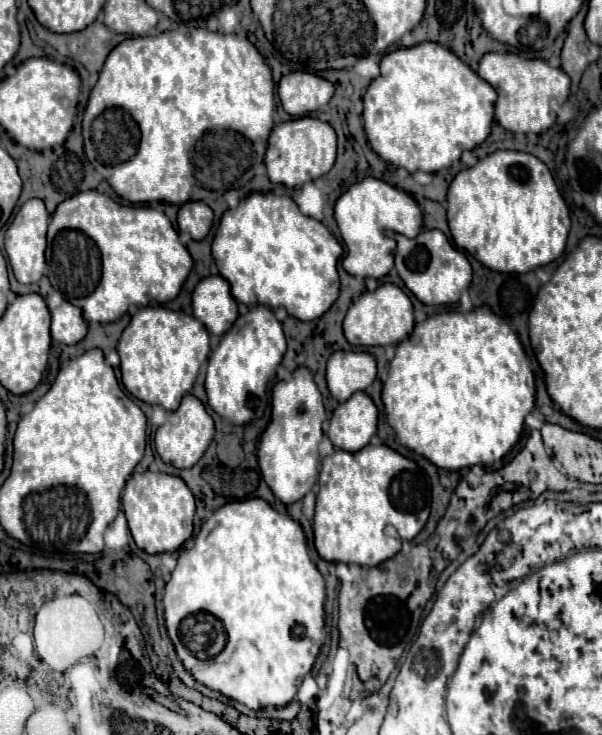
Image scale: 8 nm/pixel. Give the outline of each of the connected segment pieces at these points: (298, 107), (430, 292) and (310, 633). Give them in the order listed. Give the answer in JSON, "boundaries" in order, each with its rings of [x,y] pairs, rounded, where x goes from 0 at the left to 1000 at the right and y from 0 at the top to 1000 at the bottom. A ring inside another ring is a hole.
{"boundaries":[[[[487,97],[463,110],[467,143],[487,159],[527,151],[547,140],[553,127],[556,116],[550,110],[510,97]]],[[[719,312],[719,314],[699,314],[693,322],[676,325],[659,320],[659,344],[656,344],[656,363],[669,385],[699,412],[709,415],[736,415],[736,412],[756,412],[762,410],[766,396],[782,385],[782,361],[776,350],[759,341],[743,322]]],[[[410,679],[410,682],[387,682],[380,687],[370,687],[367,693],[360,693],[334,717],[331,728],[324,731],[324,744],[301,750],[297,763],[291,777],[284,780],[281,793],[274,796],[274,810],[271,810],[271,823],[274,823],[274,848],[277,848],[277,859],[281,867],[291,878],[291,886],[297,891],[297,897],[304,899],[307,910],[337,932],[344,932],[347,937],[357,937],[417,965],[434,965],[434,962],[473,962],[480,954],[490,951],[493,937],[503,927],[503,921],[517,913],[530,883],[533,883],[533,869],[537,869],[537,823],[540,823],[540,793],[537,793],[537,782],[527,777],[527,771],[517,766],[513,752],[510,752],[510,741],[507,741],[507,725],[503,717],[483,706],[480,701],[470,701],[463,695],[457,695],[444,682],[437,679]]]]}

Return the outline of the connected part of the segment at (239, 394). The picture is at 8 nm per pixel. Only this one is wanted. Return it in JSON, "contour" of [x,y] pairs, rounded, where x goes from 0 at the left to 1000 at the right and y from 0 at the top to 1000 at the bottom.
{"contour":[[[427,415],[414,426],[397,429],[387,448],[367,459],[364,472],[347,486],[341,529],[350,556],[394,578],[434,567],[447,548],[447,521],[457,513],[473,472],[470,445],[447,418]]]}

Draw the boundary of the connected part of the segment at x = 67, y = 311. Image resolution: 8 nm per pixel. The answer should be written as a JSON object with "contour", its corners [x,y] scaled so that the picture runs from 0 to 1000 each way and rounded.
{"contour":[[[105,410],[101,418],[95,418],[85,426],[85,459],[108,469],[125,469],[145,456],[145,439],[138,434],[135,420],[118,415],[115,410]]]}

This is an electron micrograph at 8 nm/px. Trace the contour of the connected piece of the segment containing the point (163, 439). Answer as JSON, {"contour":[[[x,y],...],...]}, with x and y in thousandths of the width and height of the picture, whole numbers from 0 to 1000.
{"contour":[[[311,535],[297,556],[277,559],[277,573],[257,589],[257,611],[274,630],[284,630],[287,635],[297,638],[311,638],[321,635],[341,619],[341,611],[354,600],[354,589],[357,589],[357,576],[344,562],[341,551],[324,537]]]}

